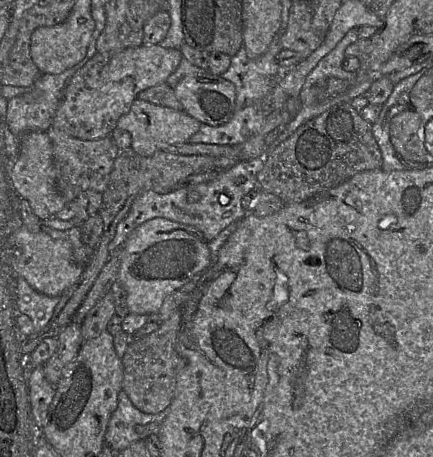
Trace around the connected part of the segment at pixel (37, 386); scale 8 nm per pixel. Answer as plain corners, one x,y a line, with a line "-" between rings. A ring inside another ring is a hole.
43,366
32,368
27,375
27,382
32,417
35,425
42,430
56,387
46,379

